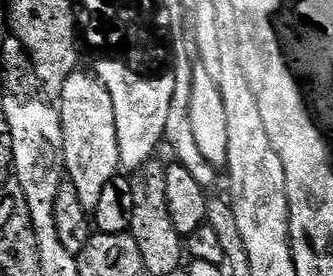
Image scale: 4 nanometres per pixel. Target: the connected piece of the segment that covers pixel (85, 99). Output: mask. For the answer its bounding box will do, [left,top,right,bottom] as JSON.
[60,73,120,212]

